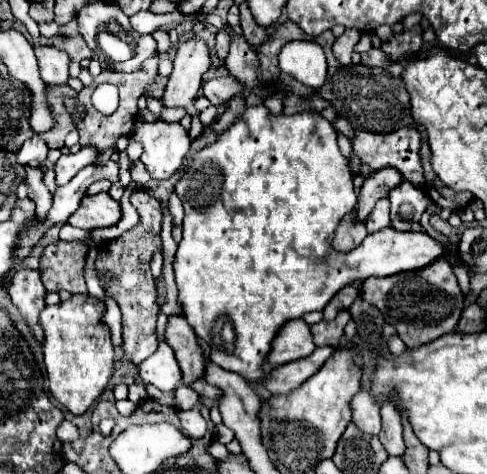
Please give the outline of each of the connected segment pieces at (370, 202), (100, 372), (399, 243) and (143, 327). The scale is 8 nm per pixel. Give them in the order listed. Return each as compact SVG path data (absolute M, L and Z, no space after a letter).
M382 168L380 172L374 172L372 176L368 176L360 188L360 196L358 196L358 206L356 206L356 214L354 220L356 222L366 222L368 214L372 212L374 204L380 198L386 198L388 192L398 186L402 182L400 172L396 172L394 168Z
M76 294L56 306L46 306L40 314L40 324L44 328L44 364L50 380L50 394L74 416L82 416L104 394L110 378L114 376L114 346L110 342L110 328L104 322L104 314L106 306L102 300L82 294Z
M264 104L248 106L228 130L218 132L216 140L212 144L204 146L200 152L194 154L192 166L176 182L174 192L178 194L178 198L184 204L184 224L182 224L184 238L178 244L178 252L176 252L176 260L174 260L174 274L176 274L176 284L178 284L178 290L180 290L180 302L186 310L186 320L194 328L194 332L210 344L210 348L212 348L210 360L220 364L226 370L232 370L232 372L244 376L246 380L260 380L262 378L260 366L266 360L266 354L270 350L270 342L274 340L276 332L280 330L280 326L284 322L288 322L292 318L300 318L300 316L304 316L306 312L312 312L312 310L324 310L324 306L330 302L330 298L342 286L350 284L352 280L366 280L370 276L392 276L392 274L400 274L400 272L420 270L420 268L436 262L436 258L444 258L448 262L462 266L456 246L452 246L452 244L444 246L442 242L434 240L426 232L400 232L400 230L394 230L392 227L386 227L374 234L368 234L359 246L347 253L337 252L331 247L332 236L334 236L338 222L348 212L352 212L354 206L356 206L356 194L354 194L354 186L352 186L352 172L350 172L350 166L348 166L348 158L342 156L342 152L336 144L336 130L326 118L322 118L316 112L298 112L298 114L292 114L292 116L286 116L286 114L272 116Z
M136 190L132 194L132 204L138 208L142 222L124 232L122 236L102 244L98 248L96 256L96 270L112 270L112 290L104 290L106 296L116 300L122 312L122 328L124 328L124 362L126 364L140 364L150 354L156 352L158 340L156 340L156 318L160 312L158 300L156 300L156 284L150 274L150 260L154 252L162 252L162 204L150 196L146 190Z

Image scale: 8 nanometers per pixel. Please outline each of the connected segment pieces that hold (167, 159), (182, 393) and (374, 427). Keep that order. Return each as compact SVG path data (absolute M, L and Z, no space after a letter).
M136 122L132 138L142 144L144 152L140 160L156 180L170 178L190 148L190 138L180 122Z
M182 385L176 390L176 406L180 410L190 410L198 402L198 394L189 386Z
M360 390L350 402L352 422L364 434L378 434L380 432L380 408L374 404L372 396L366 390Z

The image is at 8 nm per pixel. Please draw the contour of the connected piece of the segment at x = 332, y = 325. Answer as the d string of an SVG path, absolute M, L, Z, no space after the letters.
M342 310L332 322L318 322L318 324L312 324L310 330L312 330L312 340L316 346L332 346L332 348L338 348L340 346L340 338L344 336L344 326L346 322L350 320L350 312L348 310Z

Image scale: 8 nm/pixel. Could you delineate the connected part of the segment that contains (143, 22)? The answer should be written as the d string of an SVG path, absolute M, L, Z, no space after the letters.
M138 12L130 16L130 26L136 32L142 34L152 34L154 30L162 28L162 26L172 26L172 24L182 24L190 18L198 18L199 21L204 21L205 17L194 14L194 16L184 16L182 12L172 12L172 14L152 14L152 12Z

